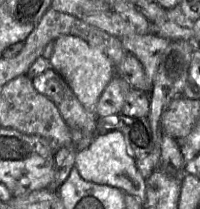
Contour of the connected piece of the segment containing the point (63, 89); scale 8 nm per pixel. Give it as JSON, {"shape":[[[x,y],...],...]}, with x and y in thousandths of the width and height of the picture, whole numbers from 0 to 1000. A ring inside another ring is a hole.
{"shape":[[[245,325],[175,364],[160,397],[195,445],[275,498],[350,617],[480,636],[480,545],[420,517],[335,392],[270,330]]]}

